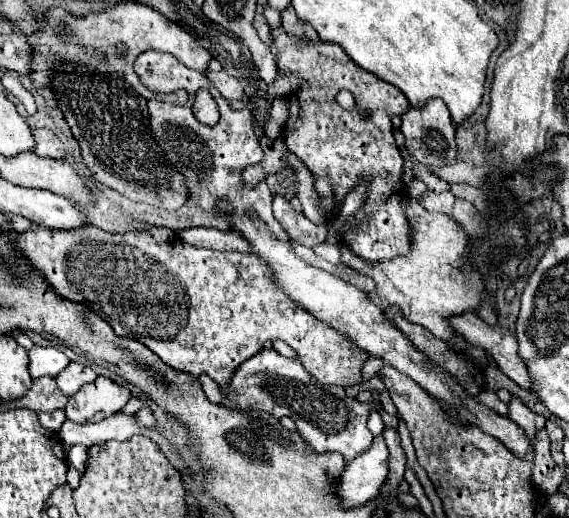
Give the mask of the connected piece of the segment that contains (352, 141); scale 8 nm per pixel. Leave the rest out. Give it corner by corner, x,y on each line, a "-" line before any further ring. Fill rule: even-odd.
283,29
273,33
273,55
281,75
299,75
307,85
293,91
287,99
291,117
285,125
285,143
313,173
315,189
321,197
329,221
339,213
345,193
361,179
369,181
369,197
341,229
339,243
349,245
365,261
383,261
405,255
409,251
409,223
403,215
403,203
409,199
407,185
401,181
403,157
393,139
391,117
409,109
405,95
377,75
357,67
349,55
333,43
305,43
287,35
-
347,89
355,97
355,109
345,111
337,101
337,93
-
369,109
371,117
363,119
361,111

